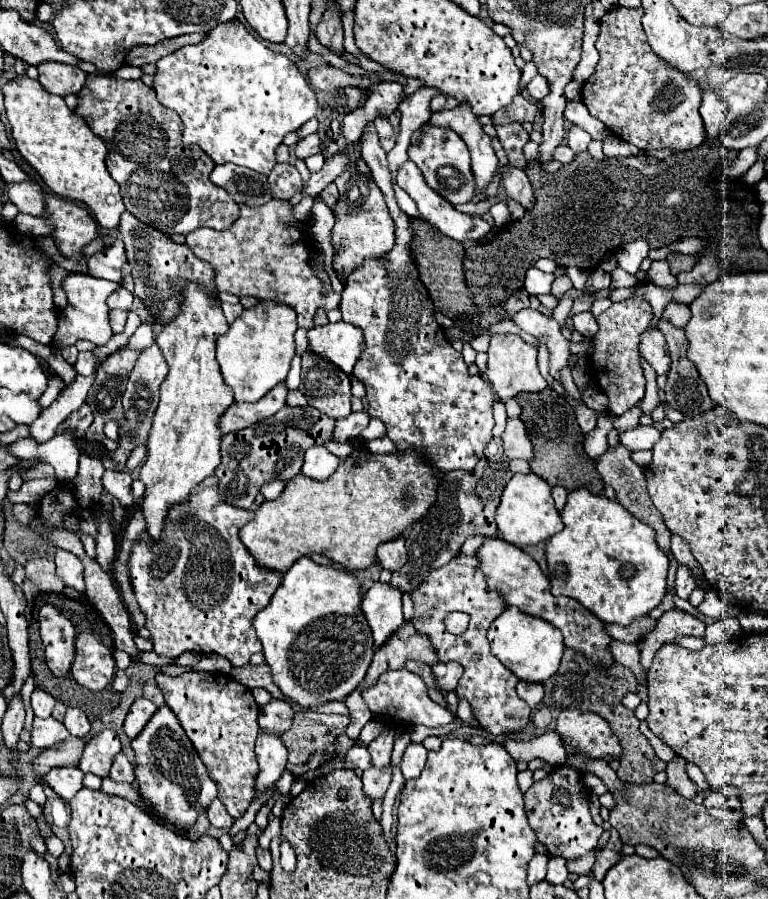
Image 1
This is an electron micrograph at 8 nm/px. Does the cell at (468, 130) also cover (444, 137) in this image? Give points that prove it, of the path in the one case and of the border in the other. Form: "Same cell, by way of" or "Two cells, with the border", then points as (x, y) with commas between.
Two cells, with the border (430, 122), (440, 127), (451, 128), (463, 139), (467, 148), (469, 148), (471, 170), (474, 176), (474, 192), (471, 201)

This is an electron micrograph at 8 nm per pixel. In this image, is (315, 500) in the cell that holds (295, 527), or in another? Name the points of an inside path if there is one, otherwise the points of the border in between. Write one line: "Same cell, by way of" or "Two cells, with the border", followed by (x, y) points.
Same cell, by way of (301, 514)

